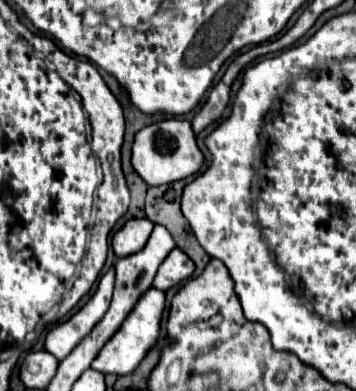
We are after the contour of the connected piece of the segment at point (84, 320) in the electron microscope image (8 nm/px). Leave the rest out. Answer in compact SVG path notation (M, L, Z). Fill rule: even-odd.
M114 267L104 273L104 277L98 283L96 293L90 297L90 301L74 313L68 321L62 325L54 327L46 335L46 351L56 355L58 359L66 359L74 347L94 329L94 325L106 315L110 299L112 299L112 289L114 289Z

